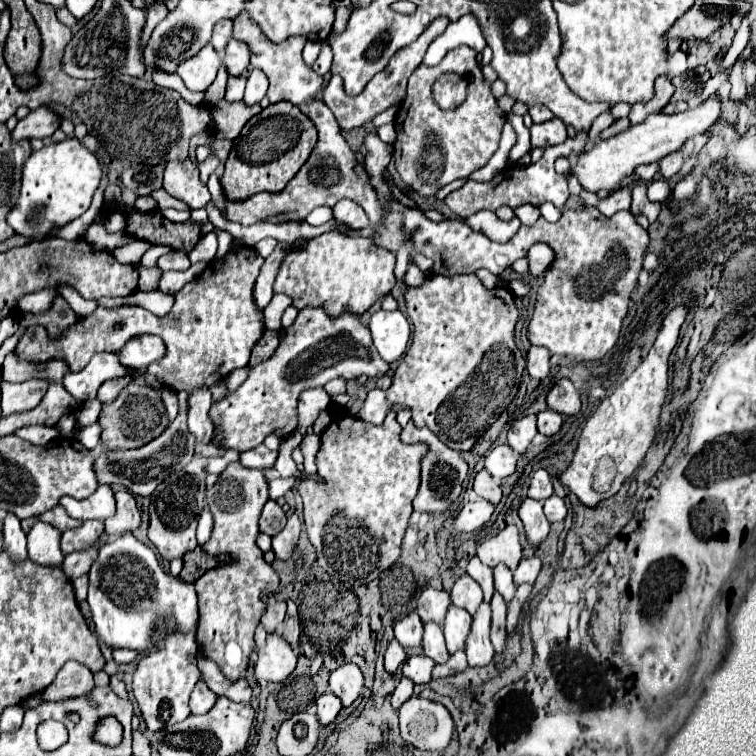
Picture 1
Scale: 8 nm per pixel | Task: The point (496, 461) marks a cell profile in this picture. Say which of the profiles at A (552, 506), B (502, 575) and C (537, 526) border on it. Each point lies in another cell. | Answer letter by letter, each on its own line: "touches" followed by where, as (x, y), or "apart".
A: apart
B: apart
C: apart

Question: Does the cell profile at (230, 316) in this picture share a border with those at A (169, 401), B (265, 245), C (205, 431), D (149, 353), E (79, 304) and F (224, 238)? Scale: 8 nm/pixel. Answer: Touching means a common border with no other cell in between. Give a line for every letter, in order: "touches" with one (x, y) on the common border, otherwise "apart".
A: touches (170, 386)
B: touches (257, 253)
C: touches (199, 386)
D: touches (150, 334)
E: touches (90, 313)
F: touches (222, 259)

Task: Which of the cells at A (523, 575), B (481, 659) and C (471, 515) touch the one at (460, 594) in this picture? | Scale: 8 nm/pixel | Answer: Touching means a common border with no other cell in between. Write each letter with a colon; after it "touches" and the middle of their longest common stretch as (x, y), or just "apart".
A: apart
B: touches (477, 608)
C: apart

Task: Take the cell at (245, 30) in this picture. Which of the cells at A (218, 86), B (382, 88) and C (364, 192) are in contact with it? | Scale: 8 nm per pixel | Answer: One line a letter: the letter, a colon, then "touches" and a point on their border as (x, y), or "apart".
A: apart
B: touches (323, 88)
C: touches (312, 101)

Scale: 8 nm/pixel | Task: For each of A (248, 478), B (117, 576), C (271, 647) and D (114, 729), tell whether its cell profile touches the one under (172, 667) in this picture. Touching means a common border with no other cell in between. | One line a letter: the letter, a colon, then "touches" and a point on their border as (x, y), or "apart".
A: touches (196, 641)
B: touches (157, 644)
C: apart
D: apart

